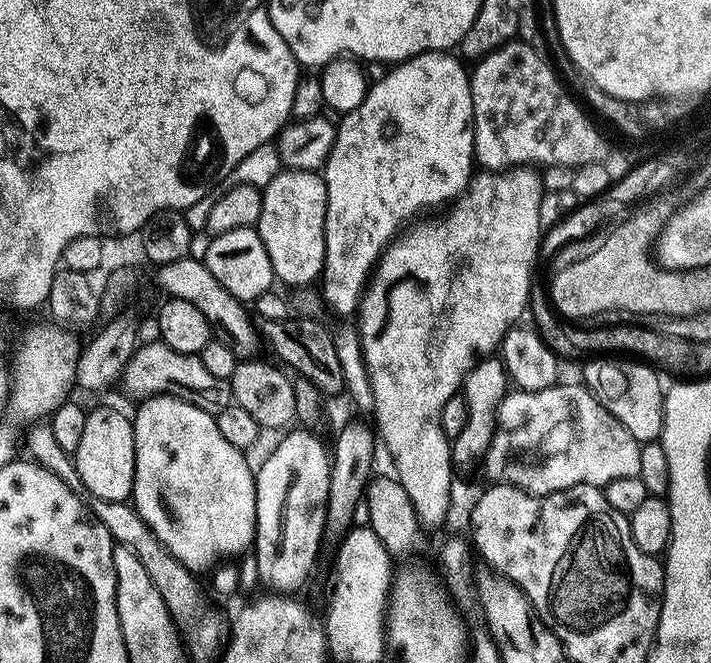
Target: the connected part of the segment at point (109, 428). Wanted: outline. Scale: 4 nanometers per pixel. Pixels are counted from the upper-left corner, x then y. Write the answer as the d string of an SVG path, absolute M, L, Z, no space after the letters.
M96 408L88 412L86 427L82 429L82 439L74 454L76 472L84 483L84 488L95 499L109 504L127 501L134 486L136 469L136 443L132 420L124 417L116 408Z

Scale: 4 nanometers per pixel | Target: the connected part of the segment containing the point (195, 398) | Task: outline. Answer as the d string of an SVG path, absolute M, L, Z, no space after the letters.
M162 342L155 343L144 344L132 357L127 357L122 381L124 392L130 399L143 402L152 396L173 396L182 402L190 402L190 406L206 409L214 417L233 404L231 383L214 378L214 374L202 366L199 355L182 354L178 350L170 350L170 346Z

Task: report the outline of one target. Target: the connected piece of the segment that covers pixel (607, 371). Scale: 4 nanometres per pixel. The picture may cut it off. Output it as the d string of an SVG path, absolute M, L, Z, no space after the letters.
M592 358L584 368L584 380L589 392L638 442L656 442L664 428L664 393L661 377L651 364L632 358Z

